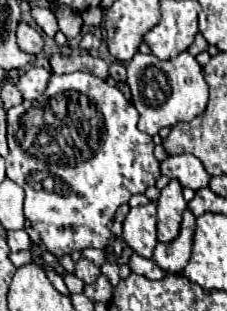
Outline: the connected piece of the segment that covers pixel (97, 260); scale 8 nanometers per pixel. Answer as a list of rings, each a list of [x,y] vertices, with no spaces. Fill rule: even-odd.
[[[84,249],[84,251],[82,251],[82,257],[84,257],[84,259],[90,259],[90,261],[92,261],[94,265],[98,265],[98,267],[102,267],[104,261],[106,261],[106,255],[104,255],[102,249]]]

